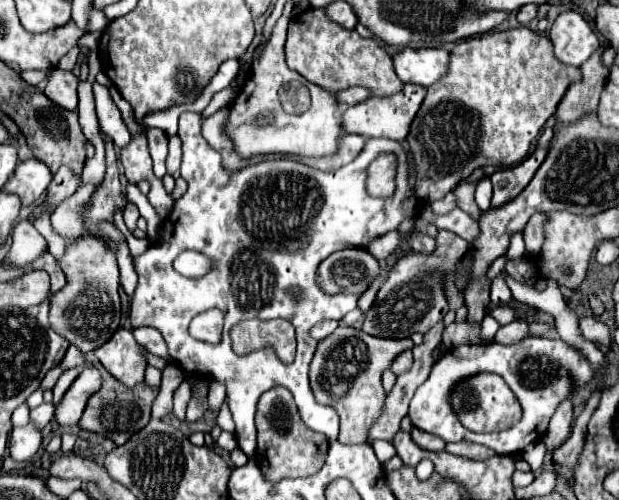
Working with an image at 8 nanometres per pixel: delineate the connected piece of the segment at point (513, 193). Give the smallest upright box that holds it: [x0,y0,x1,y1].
[490,141,552,209]

